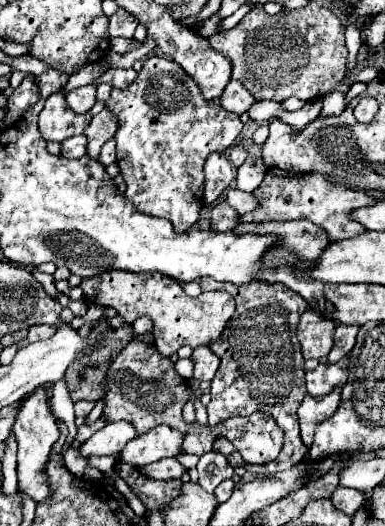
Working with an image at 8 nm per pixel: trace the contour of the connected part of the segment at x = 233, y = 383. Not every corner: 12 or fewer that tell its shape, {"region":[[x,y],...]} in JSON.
{"region":[[219,285],[237,303],[221,357],[209,423],[265,411],[277,463],[307,455],[297,339],[307,301],[285,285]]}

